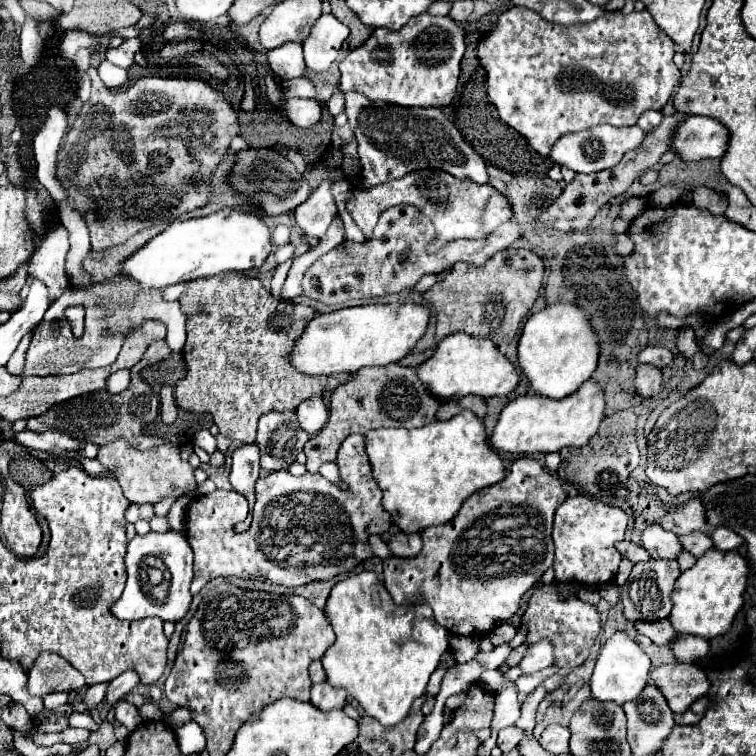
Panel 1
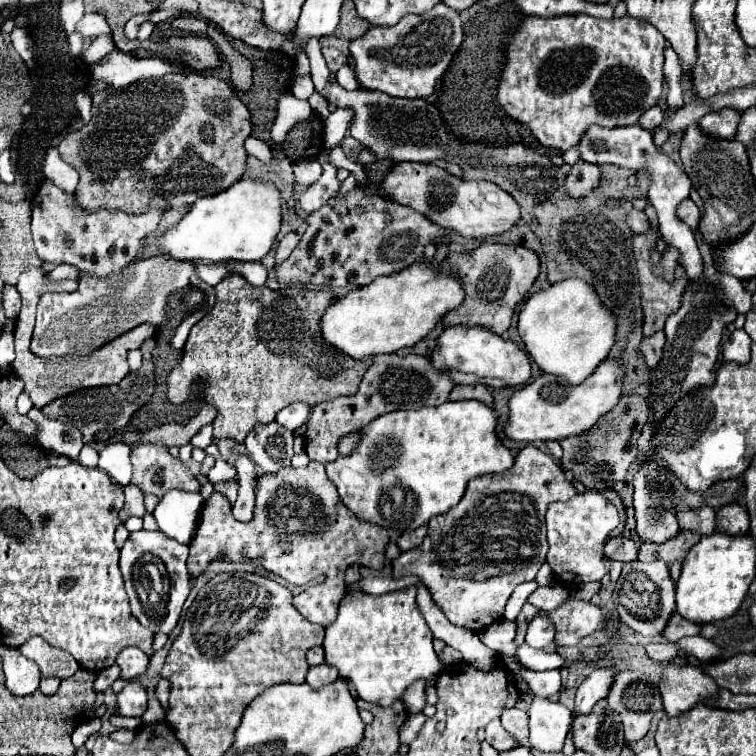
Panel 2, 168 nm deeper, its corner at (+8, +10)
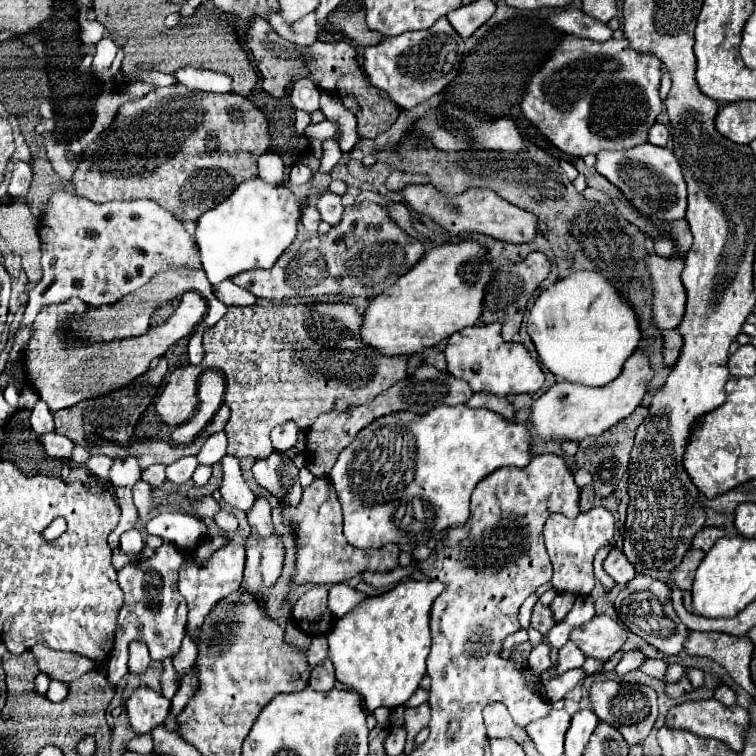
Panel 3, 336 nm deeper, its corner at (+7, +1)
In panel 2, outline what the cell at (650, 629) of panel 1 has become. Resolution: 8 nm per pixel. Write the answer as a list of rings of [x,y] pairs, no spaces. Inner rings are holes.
[[[674,613],[670,617],[670,621],[666,623],[666,631],[662,631],[662,637],[666,641],[678,641],[682,637],[688,637],[688,635],[698,635],[700,631],[700,625],[698,623],[692,623],[692,621],[686,621],[684,617],[680,617],[678,613]]]

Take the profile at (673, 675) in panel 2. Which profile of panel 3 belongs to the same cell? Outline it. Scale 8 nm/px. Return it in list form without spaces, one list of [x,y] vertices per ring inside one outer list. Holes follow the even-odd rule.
[[[715,698],[699,700],[699,702],[685,702],[685,704],[675,706],[675,708],[669,710],[667,726],[669,728],[689,730],[691,734],[697,734],[701,738],[721,740],[727,746],[731,746],[731,750],[739,752],[739,750],[743,750],[743,738],[745,738],[745,732],[749,730],[749,712],[745,708],[741,708],[741,706],[737,706],[737,704],[725,706]]]

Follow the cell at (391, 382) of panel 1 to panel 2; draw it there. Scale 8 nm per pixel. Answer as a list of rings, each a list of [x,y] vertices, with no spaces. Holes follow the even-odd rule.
[[[376,355],[372,357],[372,365],[364,373],[360,381],[358,393],[352,397],[334,397],[330,401],[322,401],[312,407],[310,419],[306,423],[306,455],[314,461],[328,463],[338,457],[336,443],[342,435],[366,427],[372,419],[384,413],[400,411],[400,409],[420,409],[420,407],[438,407],[448,401],[448,393],[454,383],[446,373],[438,373],[426,357],[420,355]]]

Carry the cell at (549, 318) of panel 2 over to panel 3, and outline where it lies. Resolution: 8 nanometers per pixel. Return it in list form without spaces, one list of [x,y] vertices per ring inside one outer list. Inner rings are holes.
[[[589,270],[573,272],[543,290],[529,312],[527,332],[535,344],[539,360],[551,374],[559,380],[585,386],[613,382],[641,338],[635,310],[619,298],[619,292],[607,278]]]

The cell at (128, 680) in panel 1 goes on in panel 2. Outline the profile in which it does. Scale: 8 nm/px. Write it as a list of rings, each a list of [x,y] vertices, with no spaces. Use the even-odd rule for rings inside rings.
[[[138,647],[124,649],[116,659],[116,665],[120,667],[120,679],[134,681],[136,677],[140,677],[148,669],[148,661],[150,659]]]

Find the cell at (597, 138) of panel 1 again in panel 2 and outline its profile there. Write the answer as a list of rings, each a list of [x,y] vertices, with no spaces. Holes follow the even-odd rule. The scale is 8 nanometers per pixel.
[[[590,125],[590,129],[586,129],[576,149],[580,151],[580,159],[588,163],[612,163],[612,165],[620,165],[626,169],[634,169],[634,171],[646,169],[650,173],[652,185],[650,185],[648,201],[650,205],[654,205],[658,213],[662,237],[666,245],[672,245],[682,253],[682,265],[686,269],[686,275],[690,279],[698,279],[702,275],[702,257],[700,257],[700,251],[694,239],[694,231],[690,231],[690,227],[676,215],[678,203],[688,197],[690,179],[670,157],[662,155],[660,149],[656,149],[652,141],[652,133],[642,129],[640,125],[628,125],[628,127],[618,127],[618,129],[602,129],[600,125]]]

